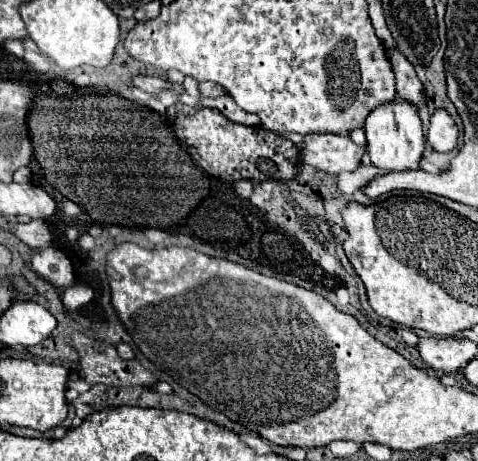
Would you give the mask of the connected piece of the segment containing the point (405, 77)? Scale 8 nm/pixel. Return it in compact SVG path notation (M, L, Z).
M388 48L388 60L392 64L392 72L396 76L396 92L398 96L406 98L408 102L414 102L420 106L420 92L422 92L422 82L418 80L414 66L402 56L398 48Z

